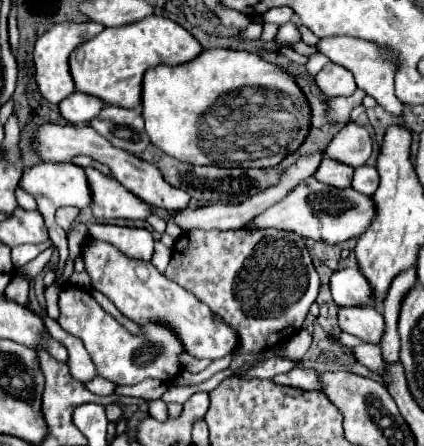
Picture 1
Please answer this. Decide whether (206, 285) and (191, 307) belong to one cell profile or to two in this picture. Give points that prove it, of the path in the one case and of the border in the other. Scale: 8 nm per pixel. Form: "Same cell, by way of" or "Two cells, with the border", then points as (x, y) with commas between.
Two cells, with the border (175, 282), (190, 293), (193, 293), (193, 296), (196, 296), (200, 301), (203, 301), (211, 309), (211, 312), (215, 313), (218, 317)

